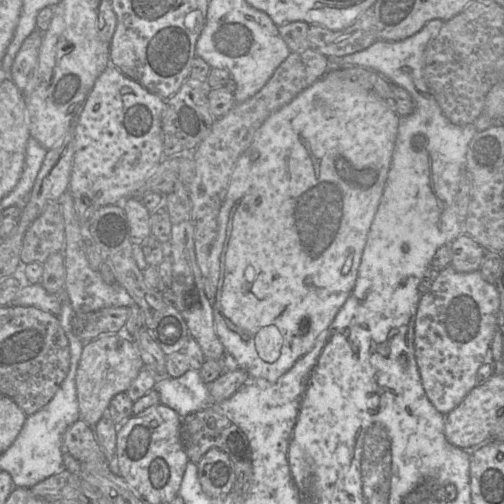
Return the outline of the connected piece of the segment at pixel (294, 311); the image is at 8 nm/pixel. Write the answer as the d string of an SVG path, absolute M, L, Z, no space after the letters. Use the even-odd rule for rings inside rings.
M331 68L322 78L302 91L289 104L270 116L256 132L250 147L238 159L228 191L218 215L218 233L209 256L210 305L213 310L215 332L226 356L238 368L247 372L250 379L275 383L304 356L326 330L353 289L368 234L377 213L388 174L396 140L399 116L388 105L358 83L344 79L341 69Z

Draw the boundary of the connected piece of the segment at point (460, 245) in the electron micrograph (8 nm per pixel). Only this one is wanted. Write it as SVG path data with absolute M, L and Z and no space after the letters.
M465 232L451 242L450 265L458 272L472 272L480 269L486 250Z

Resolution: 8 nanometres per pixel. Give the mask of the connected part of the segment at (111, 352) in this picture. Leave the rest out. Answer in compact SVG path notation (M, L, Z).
M123 333L101 335L86 342L75 378L80 418L94 427L107 411L111 399L120 392L126 392L143 367L135 343Z

